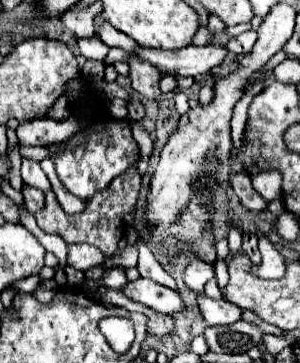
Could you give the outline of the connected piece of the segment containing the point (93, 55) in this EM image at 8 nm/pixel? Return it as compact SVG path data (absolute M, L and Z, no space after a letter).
M95 35L91 39L79 39L79 51L81 55L85 55L87 59L97 59L97 61L103 61L109 47Z

